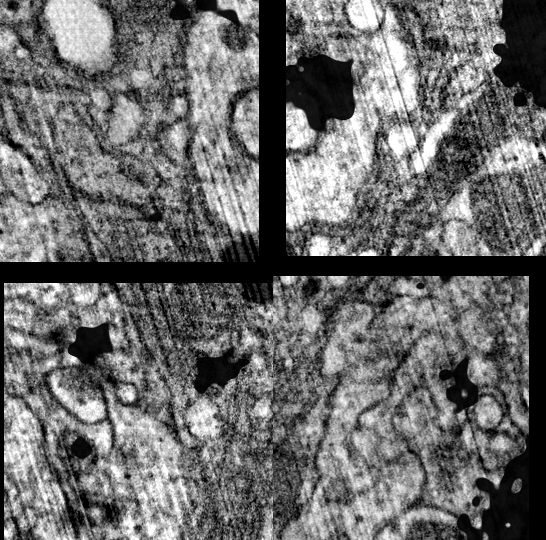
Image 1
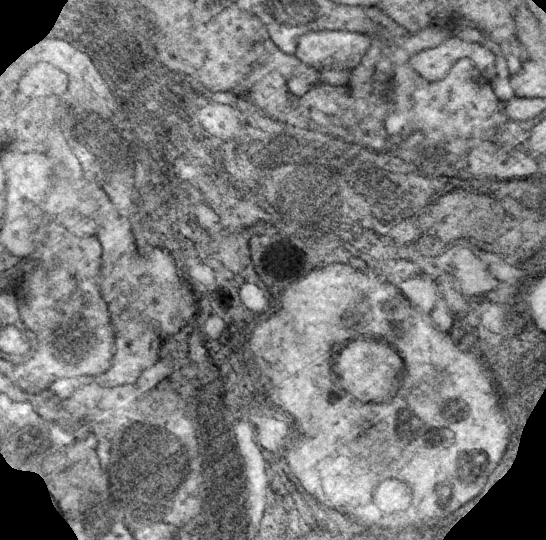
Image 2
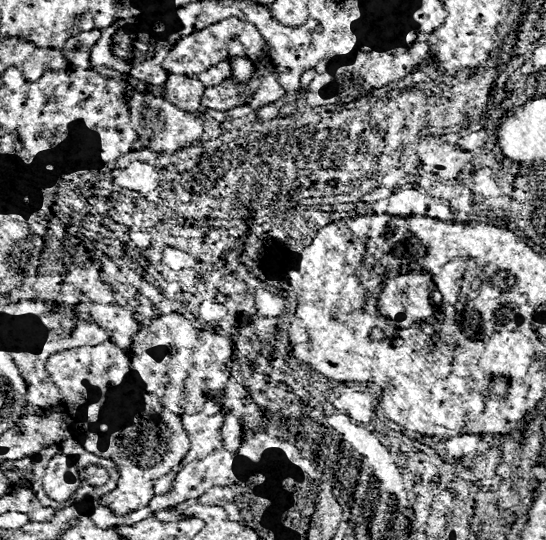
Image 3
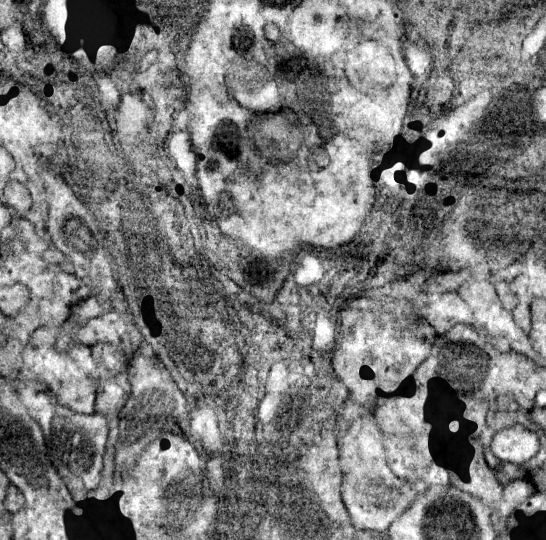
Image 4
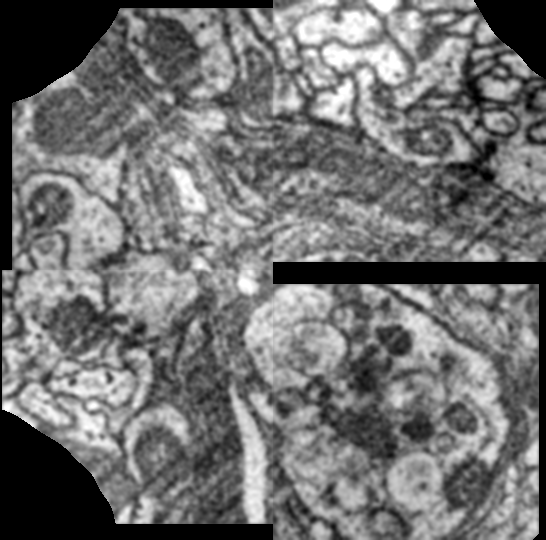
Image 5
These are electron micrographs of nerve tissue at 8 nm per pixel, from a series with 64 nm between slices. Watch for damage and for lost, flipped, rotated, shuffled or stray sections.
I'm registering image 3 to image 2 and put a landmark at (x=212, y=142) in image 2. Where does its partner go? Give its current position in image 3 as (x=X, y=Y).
(x=151, y=199)

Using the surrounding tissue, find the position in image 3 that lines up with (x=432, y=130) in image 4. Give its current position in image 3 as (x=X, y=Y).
(x=383, y=451)

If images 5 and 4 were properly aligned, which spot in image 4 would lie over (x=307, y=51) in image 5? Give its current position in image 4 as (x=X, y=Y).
(x=94, y=386)

